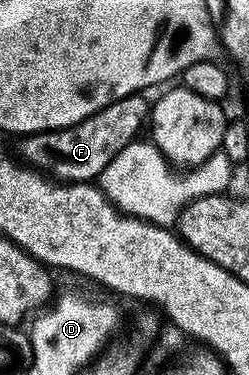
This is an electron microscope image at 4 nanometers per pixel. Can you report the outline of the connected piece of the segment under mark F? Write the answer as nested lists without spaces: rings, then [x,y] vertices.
[[[140,93],[121,97],[105,109],[77,121],[71,127],[59,127],[56,131],[39,131],[36,135],[25,135],[18,140],[17,155],[22,162],[65,183],[85,183],[98,180],[99,174],[125,149],[125,145],[136,142],[139,130],[144,130],[149,119],[148,96]]]

